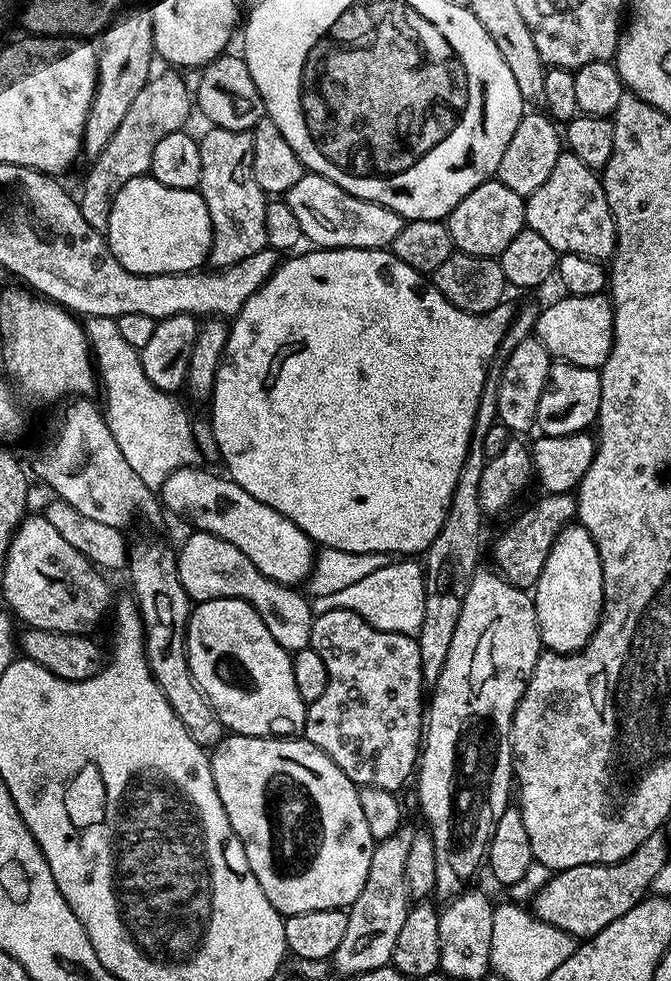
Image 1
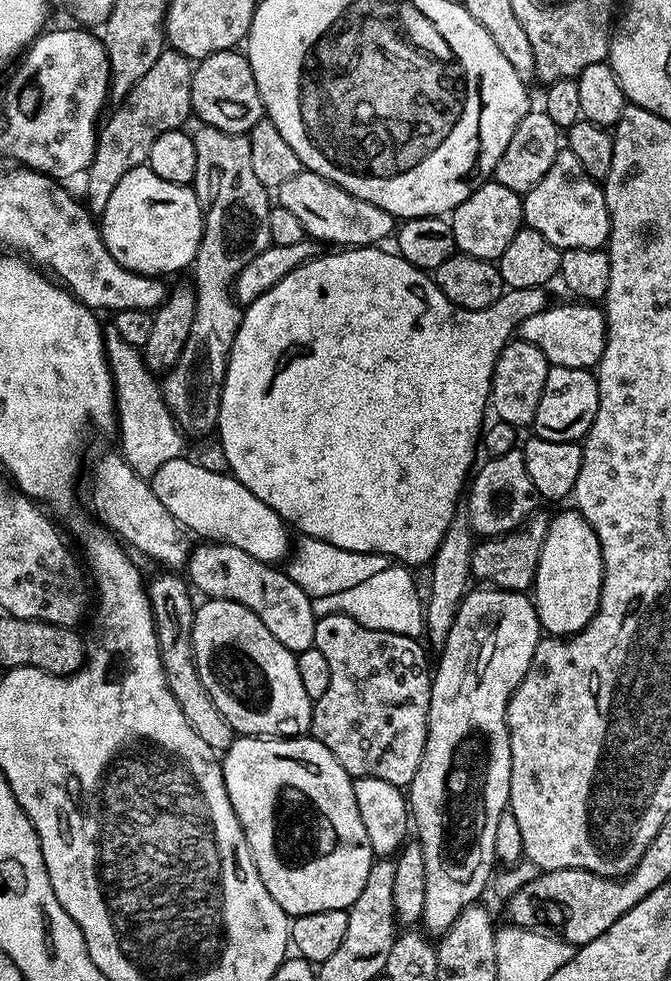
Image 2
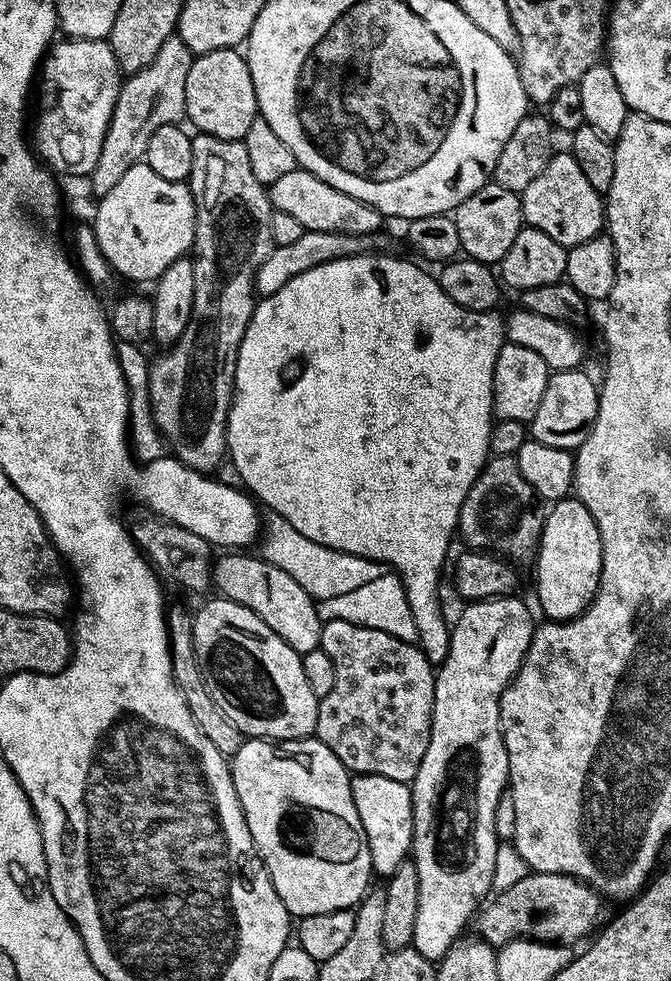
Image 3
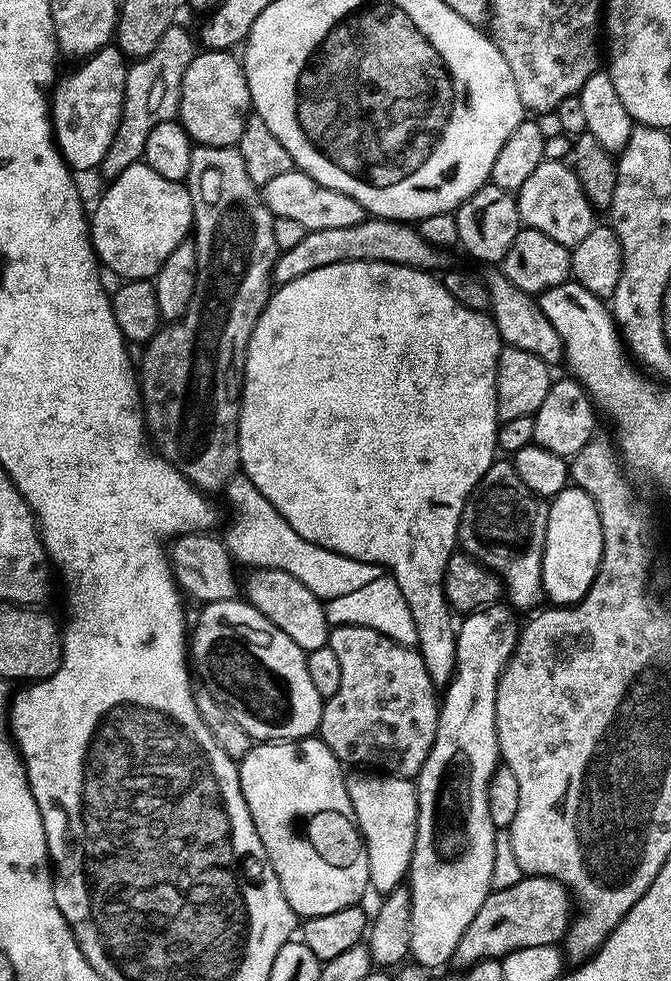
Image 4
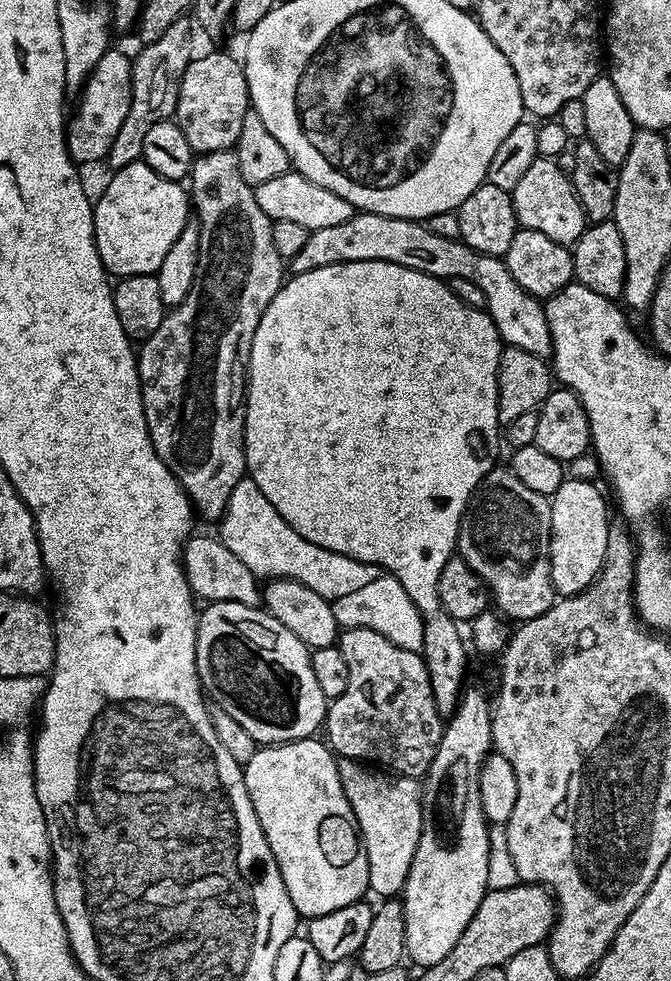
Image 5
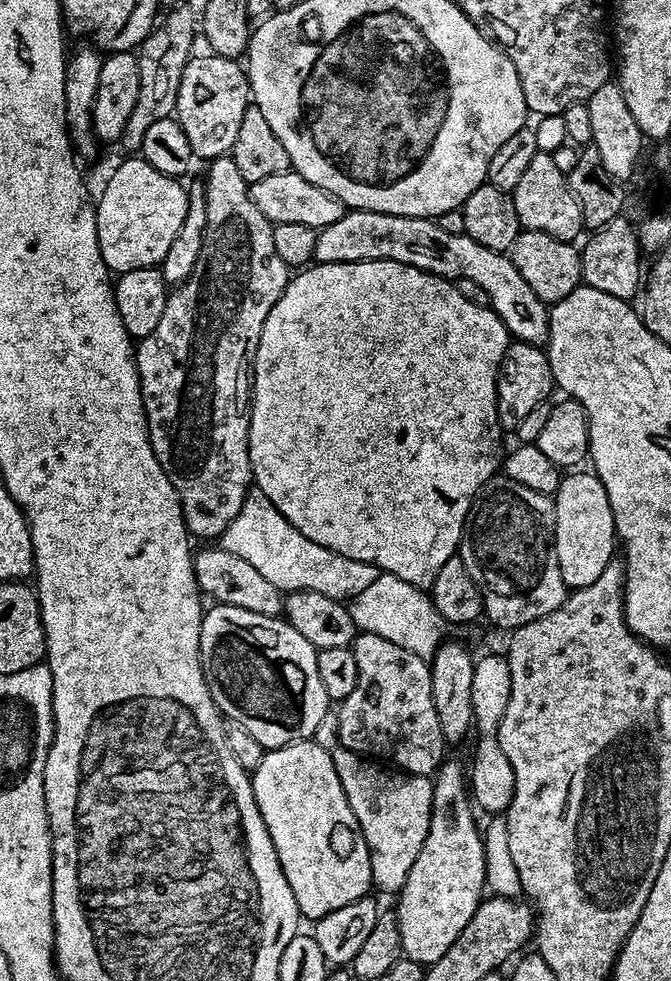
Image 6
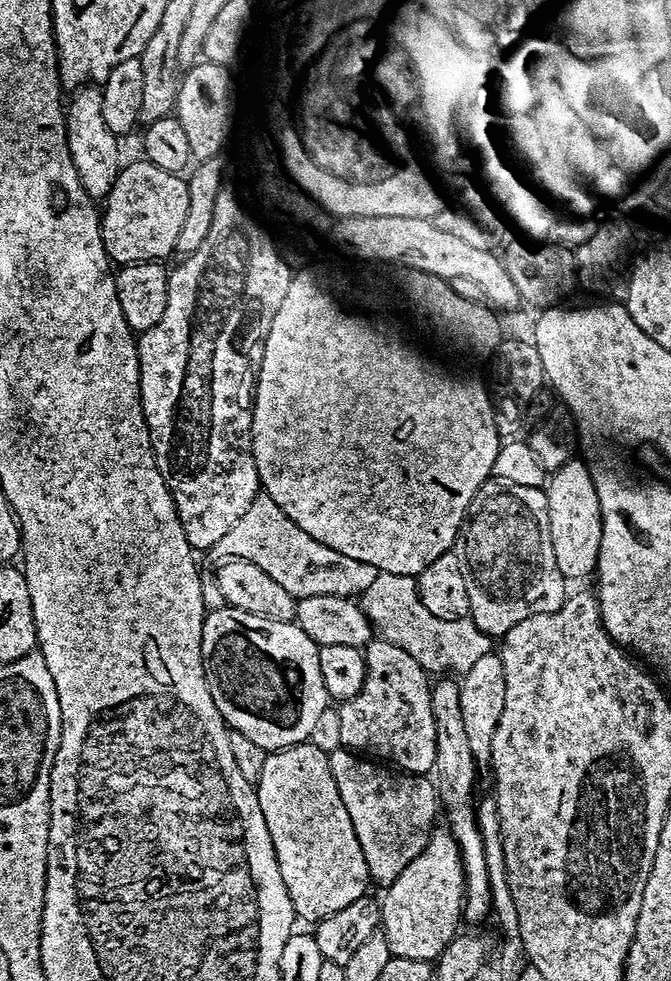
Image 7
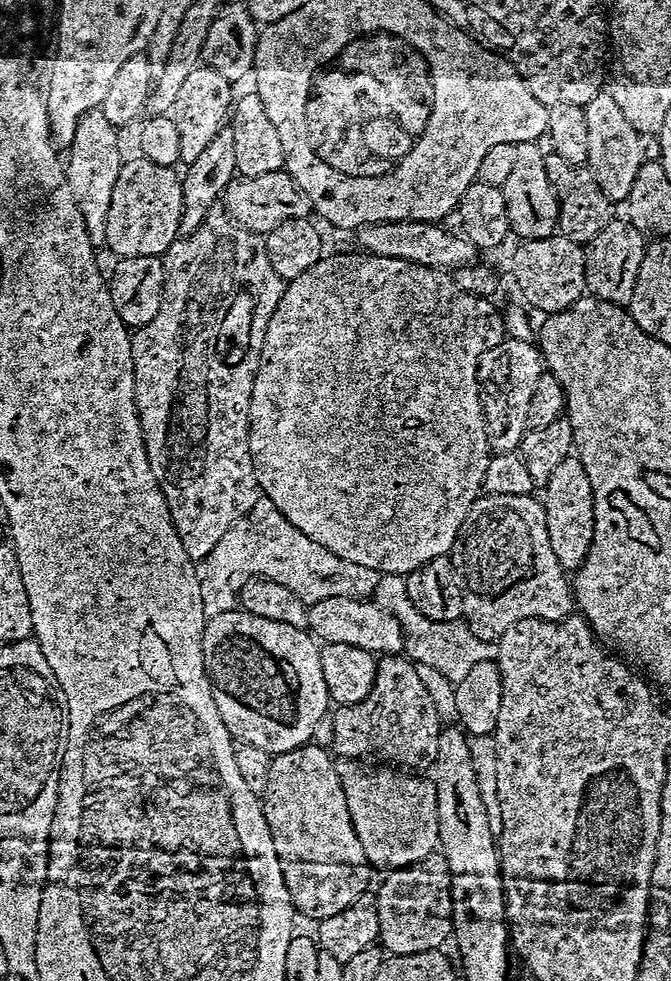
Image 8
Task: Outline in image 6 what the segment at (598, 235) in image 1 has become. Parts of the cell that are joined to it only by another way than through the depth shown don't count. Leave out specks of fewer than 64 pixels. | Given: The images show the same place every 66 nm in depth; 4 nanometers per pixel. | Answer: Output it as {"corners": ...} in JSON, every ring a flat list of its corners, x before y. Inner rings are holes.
{"corners":[[544,150,537,151,534,158,530,158,530,166,526,166,526,174,522,174,522,182,518,182,516,191,511,193,512,201,516,207,516,213,520,219,521,225,525,229,534,232,545,232,559,240,575,241,576,235,579,234,580,228,585,227,584,216,580,212,578,202,574,194,568,189,565,169,556,165,556,160,552,156,547,156]]}

